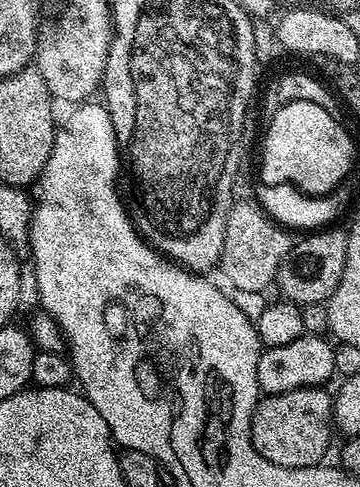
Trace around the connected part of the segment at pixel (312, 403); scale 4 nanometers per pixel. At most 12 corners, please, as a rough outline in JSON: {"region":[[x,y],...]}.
{"region":[[323,386],[264,395],[252,450],[317,466],[334,436]]}

